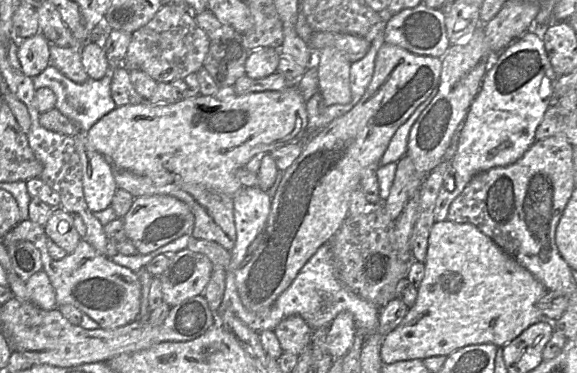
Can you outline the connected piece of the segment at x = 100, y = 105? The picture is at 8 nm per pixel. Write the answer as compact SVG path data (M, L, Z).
M50 64L42 73L31 78L36 90L44 87L52 89L57 96L55 108L73 121L81 132L87 133L96 122L117 107L111 96L113 73L114 70L108 68L102 79L95 80L89 77L83 83L76 83Z

